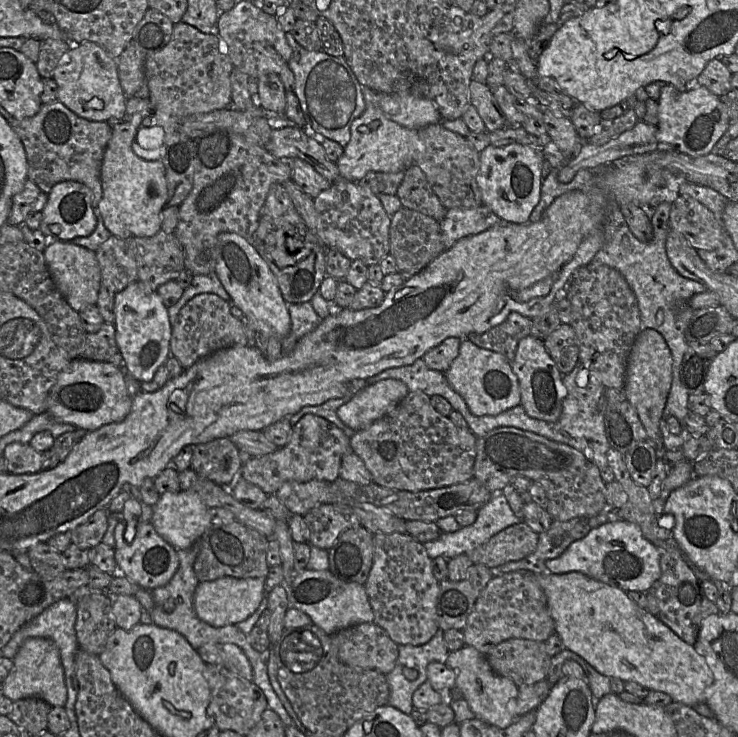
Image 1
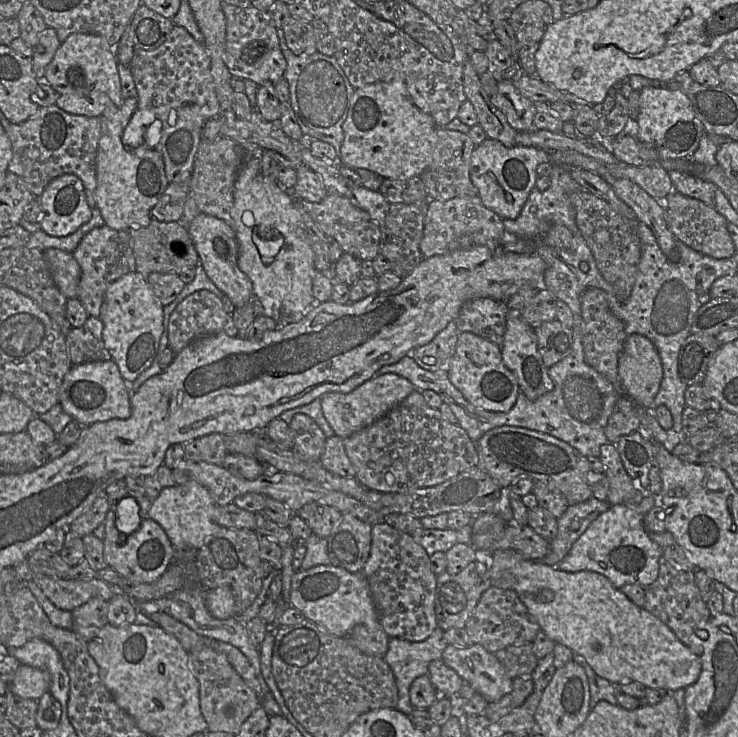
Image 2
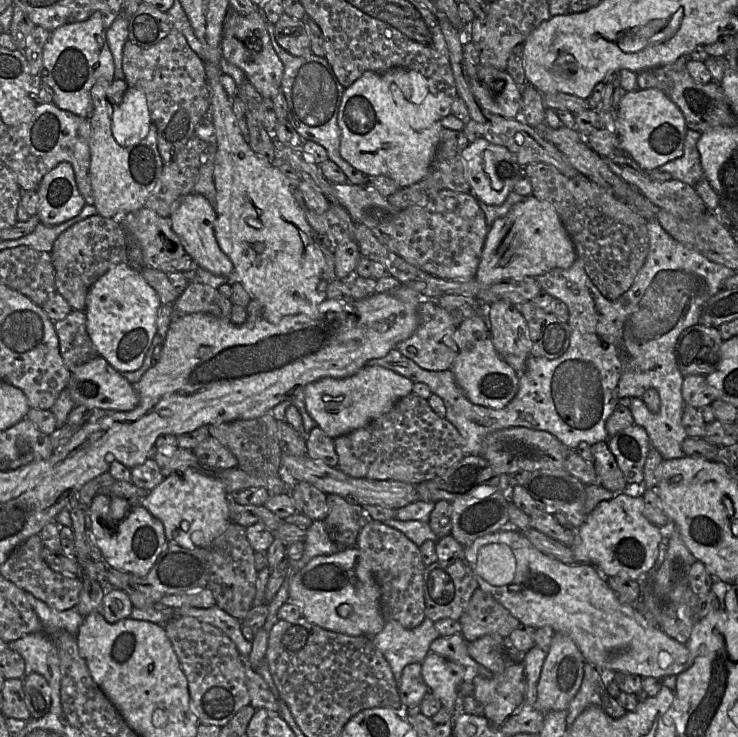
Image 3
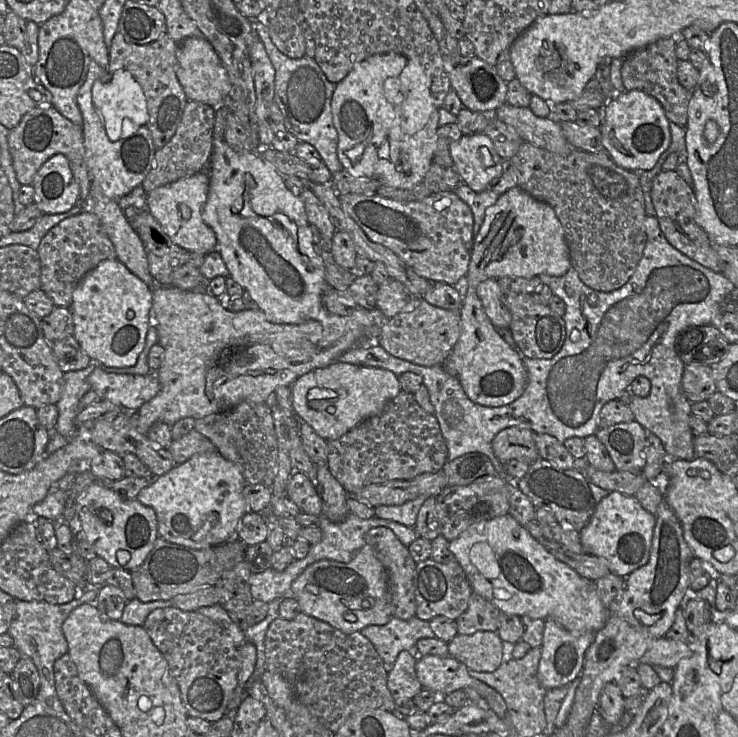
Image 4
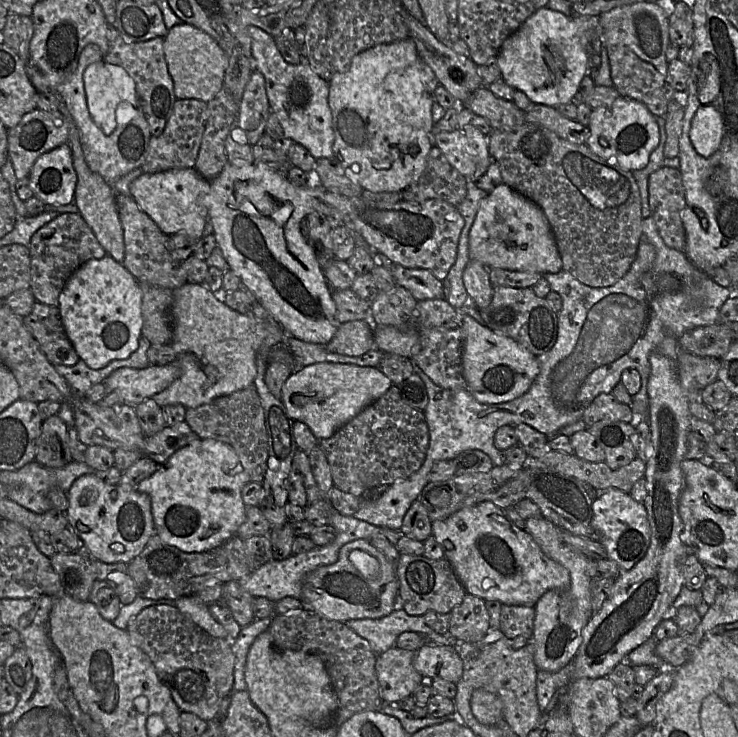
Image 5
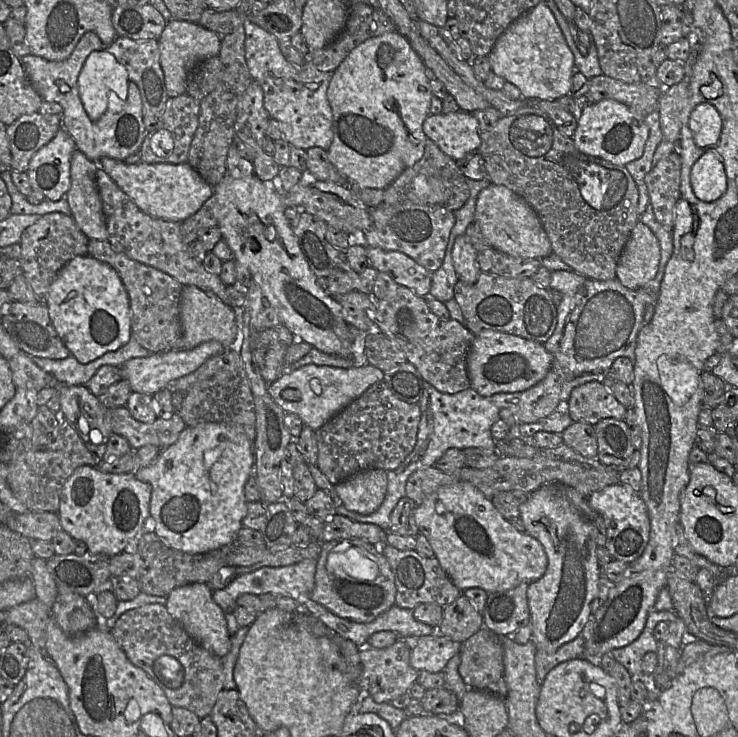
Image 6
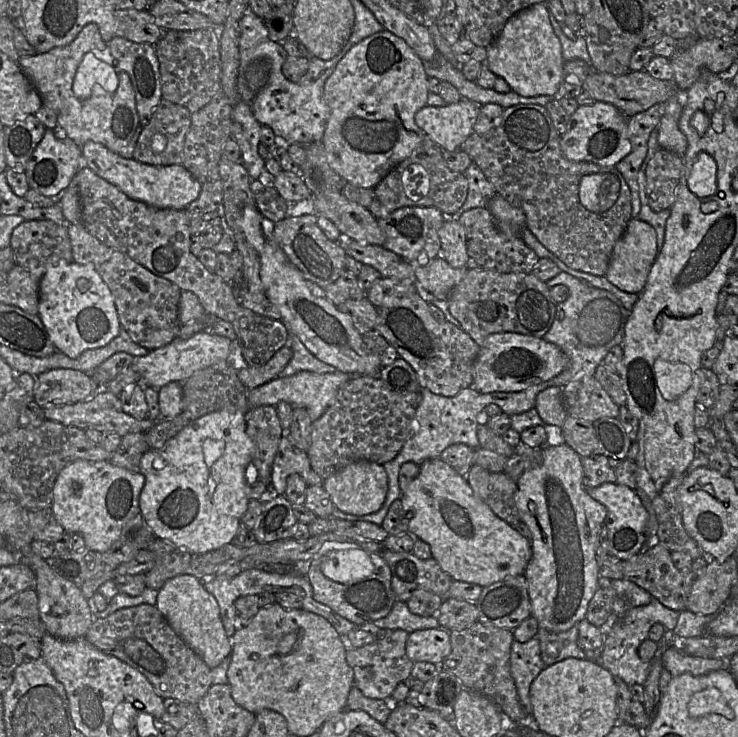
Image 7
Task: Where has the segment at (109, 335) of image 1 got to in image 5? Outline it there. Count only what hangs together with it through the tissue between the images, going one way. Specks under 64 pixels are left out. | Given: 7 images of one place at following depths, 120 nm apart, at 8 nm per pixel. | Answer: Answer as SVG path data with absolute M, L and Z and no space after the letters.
M36 301L31 312L23 317L23 323L51 364L73 366L79 361L57 307Z

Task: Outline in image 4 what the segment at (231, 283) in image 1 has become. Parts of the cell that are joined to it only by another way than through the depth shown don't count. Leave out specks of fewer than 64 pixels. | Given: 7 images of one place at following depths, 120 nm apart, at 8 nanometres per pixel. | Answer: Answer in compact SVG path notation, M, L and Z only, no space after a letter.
M207 171L179 179L146 193L146 209L159 222L164 232L178 246L189 252L208 254L217 247L213 230L203 221L202 209L207 201L209 176Z

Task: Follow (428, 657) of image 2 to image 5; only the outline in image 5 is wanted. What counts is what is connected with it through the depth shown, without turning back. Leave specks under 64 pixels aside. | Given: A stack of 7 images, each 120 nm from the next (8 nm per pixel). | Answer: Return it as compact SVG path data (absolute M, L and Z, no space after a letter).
M403 609L394 610L382 618L347 620L344 624L365 639L376 656L395 647L398 636L403 632L415 632L424 641L434 633L424 622L423 615L411 616Z

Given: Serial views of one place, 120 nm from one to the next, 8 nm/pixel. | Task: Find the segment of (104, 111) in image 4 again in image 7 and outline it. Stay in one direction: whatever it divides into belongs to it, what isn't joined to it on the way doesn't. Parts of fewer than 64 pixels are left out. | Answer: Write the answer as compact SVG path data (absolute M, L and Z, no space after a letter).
M88 52L84 55L75 74L73 92L76 97L87 99L92 95L95 84L99 84L107 92L113 93L119 85L119 77L113 65Z

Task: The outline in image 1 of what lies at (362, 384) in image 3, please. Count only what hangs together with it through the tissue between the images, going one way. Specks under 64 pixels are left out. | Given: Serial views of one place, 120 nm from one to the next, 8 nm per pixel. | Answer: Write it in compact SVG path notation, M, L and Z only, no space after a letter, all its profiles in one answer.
M381 380L358 391L337 409L337 416L349 428L360 431L387 414L408 393L400 380Z

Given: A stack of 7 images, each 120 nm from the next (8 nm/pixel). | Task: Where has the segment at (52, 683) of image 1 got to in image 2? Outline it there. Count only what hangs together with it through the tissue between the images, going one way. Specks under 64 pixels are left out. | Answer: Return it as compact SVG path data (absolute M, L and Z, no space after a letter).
M21 664L8 690L24 699L37 700L49 692L51 676L46 670Z

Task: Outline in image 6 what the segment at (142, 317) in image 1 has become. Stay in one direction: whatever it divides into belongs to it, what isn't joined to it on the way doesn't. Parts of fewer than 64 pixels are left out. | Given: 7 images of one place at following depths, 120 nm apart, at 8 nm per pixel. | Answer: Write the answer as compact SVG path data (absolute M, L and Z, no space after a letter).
M89 255L76 256L61 268L49 286L45 305L56 333L81 364L117 350L130 339L131 310L124 285L109 264Z

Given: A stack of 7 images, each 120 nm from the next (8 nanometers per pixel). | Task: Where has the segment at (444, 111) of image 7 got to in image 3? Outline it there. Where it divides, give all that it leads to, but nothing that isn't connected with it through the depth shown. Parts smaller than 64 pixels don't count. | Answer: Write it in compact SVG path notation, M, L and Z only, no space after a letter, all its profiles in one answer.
M482 137L469 143L462 151L462 159L464 174L471 188L470 193L487 205L503 204L523 176L523 167L519 165L513 153Z

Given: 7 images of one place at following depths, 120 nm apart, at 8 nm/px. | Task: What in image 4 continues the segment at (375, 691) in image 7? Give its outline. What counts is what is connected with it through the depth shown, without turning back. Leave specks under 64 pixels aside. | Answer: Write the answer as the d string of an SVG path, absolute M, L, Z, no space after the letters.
M401 651L393 668L388 672L387 686L397 706L414 699L423 689L416 671L417 656L410 651Z

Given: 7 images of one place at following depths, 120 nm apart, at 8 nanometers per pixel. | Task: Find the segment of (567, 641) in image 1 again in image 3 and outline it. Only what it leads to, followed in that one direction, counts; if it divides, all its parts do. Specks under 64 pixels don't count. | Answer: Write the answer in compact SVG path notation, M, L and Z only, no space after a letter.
M505 528L476 539L464 546L464 559L471 567L479 589L489 593L521 624L533 628L551 627L555 632L571 638L579 647L586 662L601 673L624 672L640 677L664 678L677 676L693 663L686 645L666 635L650 622L634 604L618 600L607 578L590 564L565 564L538 549L515 528Z

